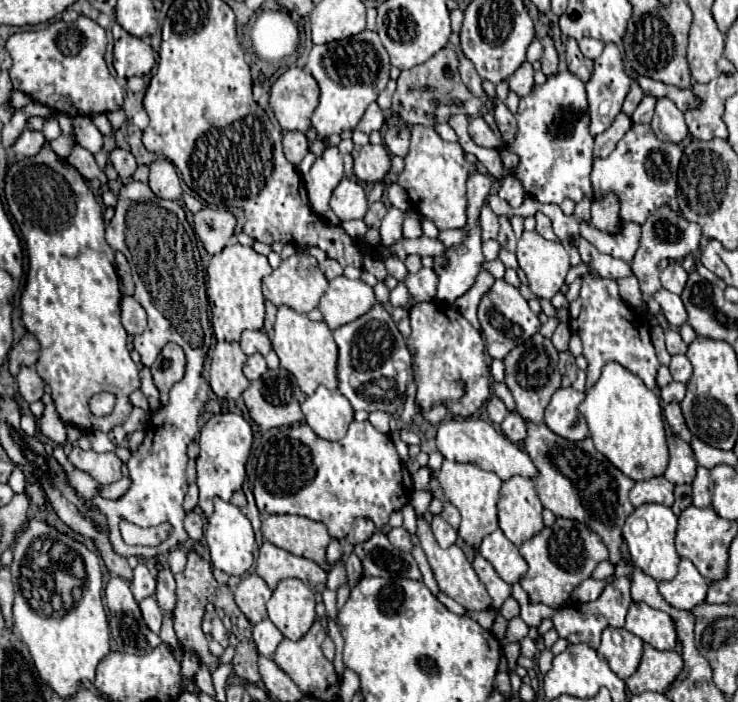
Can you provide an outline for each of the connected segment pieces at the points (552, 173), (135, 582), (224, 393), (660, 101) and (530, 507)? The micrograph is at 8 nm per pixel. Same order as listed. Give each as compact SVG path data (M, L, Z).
M569 70L547 76L543 84L535 84L531 94L519 100L517 134L507 148L519 156L513 176L537 202L561 204L569 198L579 204L583 198L593 198L593 186L589 180L593 136L589 134L589 124L585 84Z
M137 564L137 568L133 570L133 580L131 580L131 590L137 602L141 602L147 596L155 594L155 576L147 570L145 564Z
M217 342L211 352L211 370L209 384L217 398L239 398L245 388L249 386L249 380L243 374L245 364L245 352L237 342Z
M657 98L655 116L651 120L651 128L657 134L657 138L669 140L669 142L683 142L689 134L687 124L683 120L683 112L669 100L669 98Z
M513 476L505 480L497 508L499 528L515 546L521 546L543 530L543 504L529 478Z

